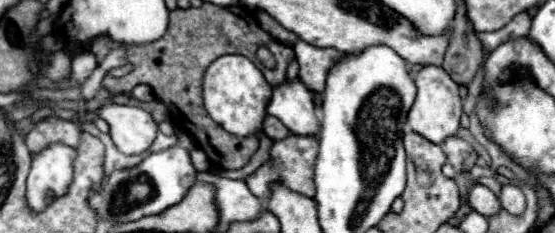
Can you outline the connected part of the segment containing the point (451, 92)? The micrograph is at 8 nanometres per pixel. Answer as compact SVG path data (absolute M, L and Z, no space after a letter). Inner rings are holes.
M423 66L415 76L415 84L417 84L417 98L407 116L407 124L411 126L411 130L421 134L433 144L441 144L445 138L455 136L459 130L459 120L461 120L459 86L439 66Z

